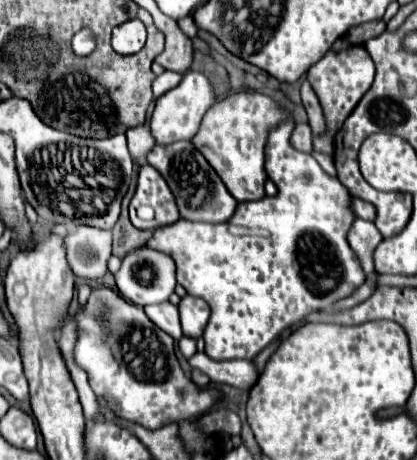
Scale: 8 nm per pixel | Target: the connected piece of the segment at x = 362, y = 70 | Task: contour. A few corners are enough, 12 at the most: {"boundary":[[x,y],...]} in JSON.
{"boundary":[[362,45],[328,51],[306,73],[328,131],[314,149],[334,133],[374,81]]}

